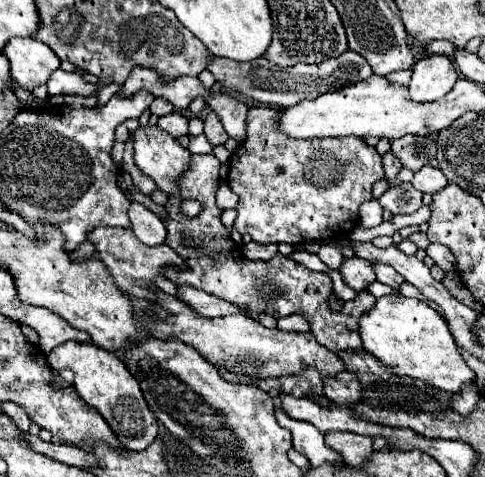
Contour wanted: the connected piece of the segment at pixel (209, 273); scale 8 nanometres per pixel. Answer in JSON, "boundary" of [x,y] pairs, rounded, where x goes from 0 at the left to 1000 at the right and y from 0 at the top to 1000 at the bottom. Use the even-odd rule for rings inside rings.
{"boundary":[[[398,325],[390,358],[369,375],[373,413],[348,413],[348,426],[340,442],[348,447],[348,463],[340,463],[344,476],[344,514],[353,514],[390,556],[390,568],[365,568],[348,564],[340,572],[344,585],[369,597],[390,597],[402,606],[419,606],[427,614],[439,614],[464,631],[489,635],[509,644],[518,665],[530,665],[530,656],[551,652],[559,660],[588,665],[600,656],[616,656],[633,665],[641,681],[641,698],[649,711],[670,723],[674,732],[703,740],[703,736],[748,736],[748,715],[740,711],[740,669],[748,656],[765,652],[773,639],[773,623],[761,610],[740,610],[732,627],[707,631],[707,644],[699,652],[687,652],[678,644],[678,623],[687,618],[687,593],[674,572],[641,568],[625,560],[621,551],[600,547],[596,539],[571,530],[555,547],[513,547],[497,535],[493,518],[472,497],[468,480],[456,468],[456,438],[443,430],[443,405],[452,392],[452,333],[431,325]],[[377,417],[406,417],[423,434],[419,442],[390,459],[369,442],[369,430]]]}

